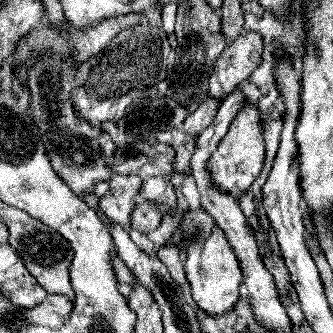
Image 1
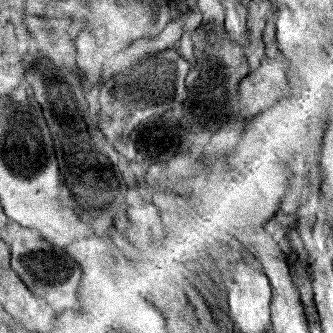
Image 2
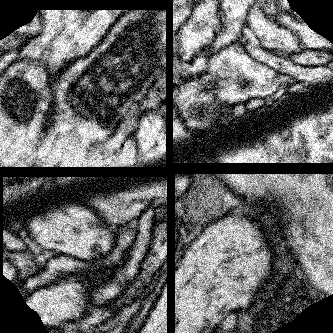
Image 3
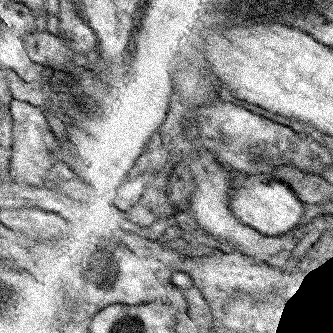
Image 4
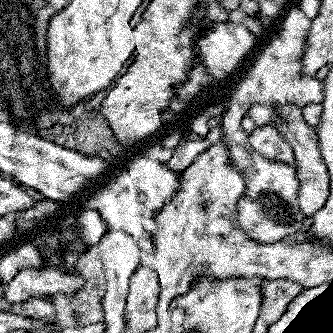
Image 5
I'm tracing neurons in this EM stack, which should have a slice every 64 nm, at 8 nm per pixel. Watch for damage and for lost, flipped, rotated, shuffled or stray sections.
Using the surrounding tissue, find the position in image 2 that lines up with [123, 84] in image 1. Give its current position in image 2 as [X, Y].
[132, 105]

